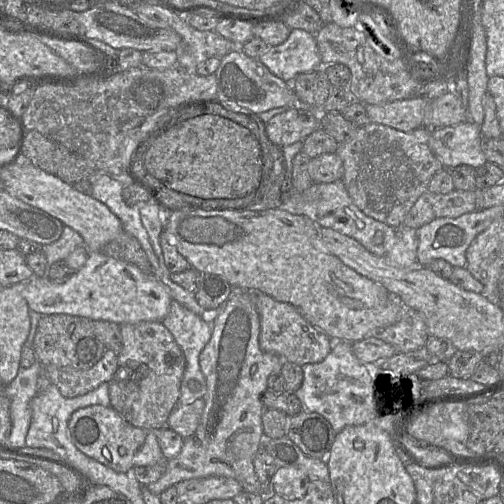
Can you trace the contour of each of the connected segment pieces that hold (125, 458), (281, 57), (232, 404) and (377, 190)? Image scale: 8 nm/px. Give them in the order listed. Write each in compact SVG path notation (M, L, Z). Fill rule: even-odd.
M98 404L74 411L68 422L68 430L72 442L82 453L120 473L126 473L134 467L134 455L144 444L149 431L131 425L111 406ZM104 447L110 451L111 460L103 456Z
M291 29L282 44L272 46L259 60L272 74L287 83L299 74L323 66L315 35L302 29Z
M235 290L222 308L209 316L212 335L199 356L207 385L207 392L203 397L205 407L195 433L184 439L179 455L167 461L166 471L159 480L147 485L147 489L155 495L160 495L181 481L210 476L234 478L242 485L243 491L262 494L262 485L254 468L254 456L265 440L262 425L265 406L262 395L268 389L268 377L274 370L280 370L283 360L276 354L261 350L260 318L248 290Z
M378 123L358 127L353 137L339 144L336 154L344 165L342 181L354 204L367 216L393 228L402 225L403 219L416 200L426 191L431 178L444 169L429 146L430 130L419 127L410 132L402 132Z

